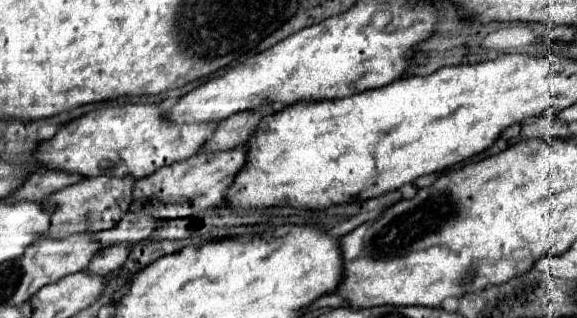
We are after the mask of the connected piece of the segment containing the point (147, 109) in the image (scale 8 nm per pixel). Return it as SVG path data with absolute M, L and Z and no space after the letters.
M124 104L124 106L104 106L100 110L90 110L88 114L62 126L50 140L38 144L34 156L38 164L48 170L76 172L80 176L134 176L146 178L162 166L170 166L178 160L186 160L198 154L206 138L214 132L216 124L174 124L164 118L164 110L156 104Z

